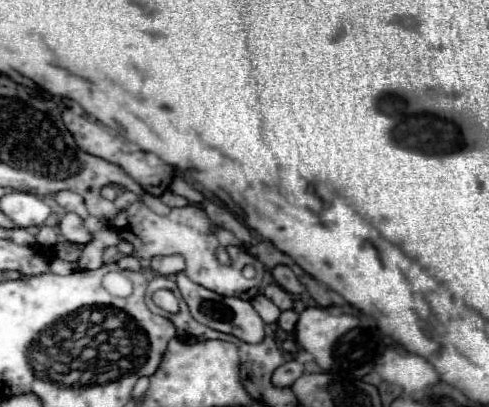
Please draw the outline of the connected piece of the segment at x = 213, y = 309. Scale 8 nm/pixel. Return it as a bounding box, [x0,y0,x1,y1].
[177,273,265,343]

